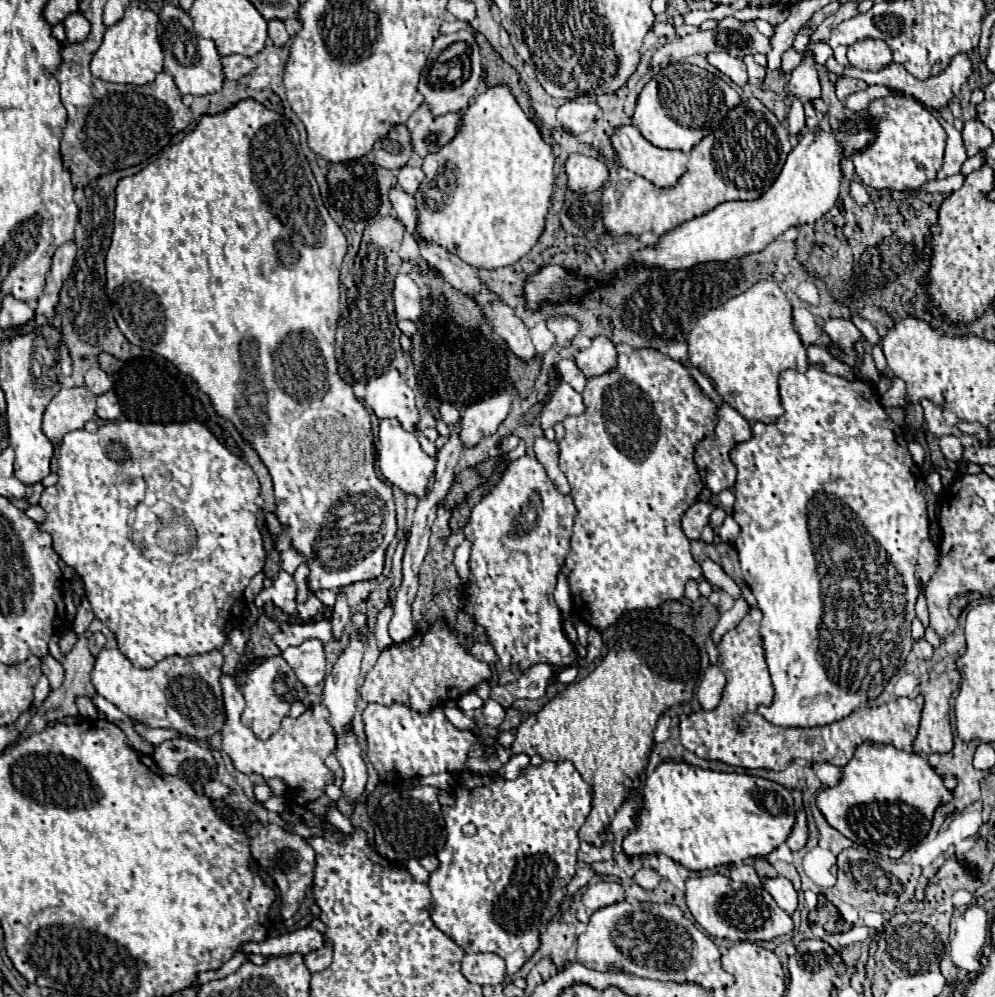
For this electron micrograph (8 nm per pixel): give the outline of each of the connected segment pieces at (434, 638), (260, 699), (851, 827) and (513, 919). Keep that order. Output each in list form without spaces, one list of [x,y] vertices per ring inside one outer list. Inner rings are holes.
[[[441,616],[407,642],[385,648],[373,670],[367,674],[363,686],[359,688],[363,702],[377,702],[385,706],[391,706],[395,702],[419,714],[427,714],[437,706],[459,700],[459,696],[467,694],[477,684],[489,682],[491,666],[483,660],[473,658],[473,654],[465,648],[465,640],[467,636],[455,630]]]
[[[281,654],[267,658],[249,674],[243,686],[243,696],[247,702],[247,708],[241,716],[241,722],[249,726],[257,738],[267,740],[273,732],[281,728],[281,720],[289,714],[289,706],[297,700],[297,676],[291,670],[291,666],[283,660]]]
[[[863,742],[855,750],[849,764],[843,768],[839,784],[819,792],[817,808],[821,810],[821,814],[825,816],[829,826],[839,830],[851,842],[865,846],[869,850],[875,850],[879,854],[885,854],[891,860],[897,860],[909,848],[913,848],[915,844],[919,844],[925,838],[925,834],[931,828],[931,818],[933,818],[935,808],[939,804],[949,802],[951,798],[953,798],[951,792],[943,786],[941,776],[935,774],[935,770],[929,766],[925,756],[909,754],[909,752],[897,750],[897,748],[887,746],[887,744]]]
[[[563,760],[563,762],[543,762],[541,766],[527,766],[515,780],[505,780],[503,776],[497,774],[471,774],[467,770],[463,772],[453,772],[455,774],[455,786],[453,786],[453,796],[455,796],[455,804],[453,806],[441,806],[441,814],[445,820],[445,828],[447,828],[447,844],[437,852],[437,860],[439,860],[439,868],[435,872],[431,872],[429,878],[429,888],[431,888],[431,896],[433,896],[433,906],[431,906],[431,920],[433,924],[445,932],[449,938],[453,938],[467,954],[493,952],[497,956],[501,956],[507,962],[507,976],[513,976],[519,972],[519,968],[537,952],[537,948],[541,946],[541,934],[545,932],[545,926],[549,924],[549,920],[557,914],[559,904],[563,900],[565,888],[569,884],[569,880],[575,874],[575,866],[577,866],[577,850],[580,848],[580,839],[577,838],[579,828],[583,826],[589,810],[591,810],[591,794],[589,794],[589,786],[585,784],[585,780],[581,778],[581,774],[577,772],[577,768],[573,766],[573,762]],[[487,864],[497,864],[501,866],[501,878],[497,882],[489,882],[485,878],[485,866]]]

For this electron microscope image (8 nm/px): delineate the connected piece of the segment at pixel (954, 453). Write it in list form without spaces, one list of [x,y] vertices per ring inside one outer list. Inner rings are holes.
[[[941,436],[939,446],[941,446],[941,452],[945,454],[945,458],[949,458],[953,462],[961,460],[963,446],[961,446],[961,440],[957,436]]]

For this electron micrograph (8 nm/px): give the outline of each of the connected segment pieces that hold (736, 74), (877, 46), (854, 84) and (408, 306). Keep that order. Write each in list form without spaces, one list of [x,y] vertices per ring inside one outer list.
[[[711,52],[711,54],[707,54],[707,62],[711,66],[715,66],[719,72],[723,72],[725,76],[729,76],[737,86],[745,86],[745,82],[747,82],[747,68],[745,68],[743,60],[733,58],[727,52]]]
[[[865,38],[847,48],[847,58],[857,68],[879,70],[891,62],[891,50],[883,40]]]
[[[839,76],[837,82],[835,82],[835,92],[837,92],[837,98],[845,104],[847,96],[853,94],[853,92],[859,92],[859,90],[865,90],[867,84],[863,80],[853,80],[853,78],[847,78],[847,76]]]
[[[397,274],[395,288],[393,288],[393,300],[395,300],[395,316],[417,322],[423,312],[423,302],[419,294],[419,286],[407,276]]]

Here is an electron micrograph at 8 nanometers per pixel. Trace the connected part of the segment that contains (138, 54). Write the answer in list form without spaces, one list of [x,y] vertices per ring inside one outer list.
[[[129,6],[125,10],[125,18],[115,26],[107,28],[101,48],[95,52],[91,60],[91,74],[95,78],[115,82],[115,84],[135,84],[143,86],[155,80],[155,76],[163,70],[163,50],[157,36],[159,16],[153,10],[141,10],[137,6]]]

